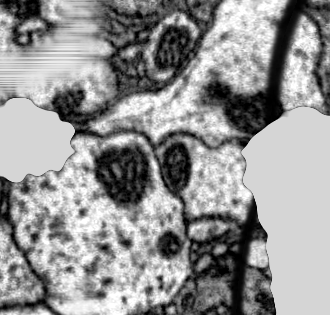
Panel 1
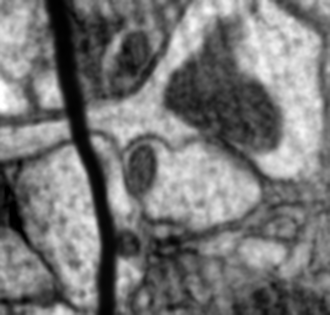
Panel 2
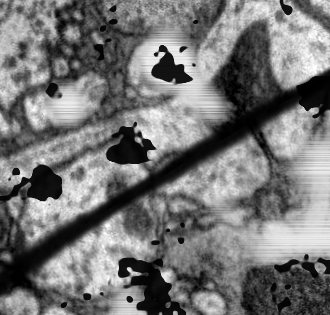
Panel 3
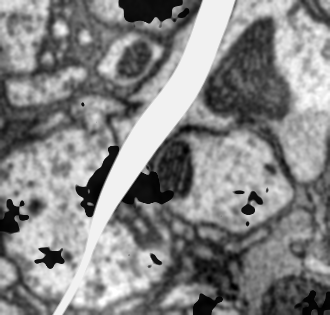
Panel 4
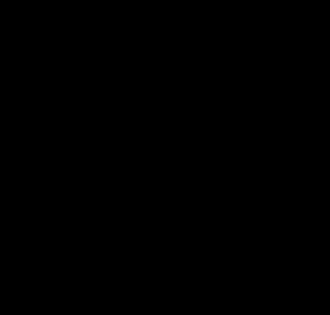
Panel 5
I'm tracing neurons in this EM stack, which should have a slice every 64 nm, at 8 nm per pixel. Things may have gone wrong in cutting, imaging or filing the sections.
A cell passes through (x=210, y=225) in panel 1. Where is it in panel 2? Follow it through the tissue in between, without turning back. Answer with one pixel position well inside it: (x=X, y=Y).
(x=160, y=232)

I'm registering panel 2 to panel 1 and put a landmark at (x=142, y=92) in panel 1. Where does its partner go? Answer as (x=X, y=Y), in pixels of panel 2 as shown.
(x=109, y=94)

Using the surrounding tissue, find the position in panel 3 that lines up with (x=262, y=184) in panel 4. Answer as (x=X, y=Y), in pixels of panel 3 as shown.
(x=240, y=158)

